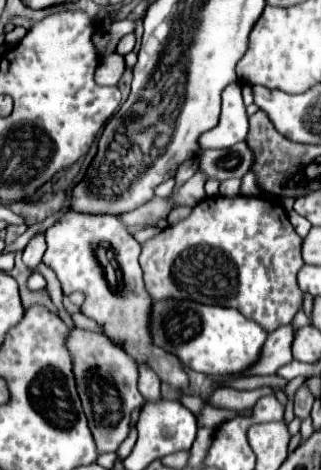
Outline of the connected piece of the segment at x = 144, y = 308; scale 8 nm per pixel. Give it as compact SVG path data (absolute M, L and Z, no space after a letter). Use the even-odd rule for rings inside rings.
M69 213L65 217L61 217L53 227L49 227L45 231L45 239L47 239L47 251L43 255L43 263L47 267L51 267L57 275L57 279L61 281L63 293L69 295L73 291L79 291L85 295L85 301L81 305L81 313L87 315L89 319L97 321L99 327L103 327L105 335L111 337L115 343L119 343L123 347L123 351L133 357L139 365L145 363L149 365L163 383L169 383L175 391L185 393L185 389L189 387L189 377L183 369L183 363L179 361L177 355L157 347L153 343L153 335L149 329L151 323L151 307L153 307L153 299L145 289L143 283L143 271L139 267L139 253L141 253L141 245L131 237L129 229L123 225L119 215L91 215L91 213Z

